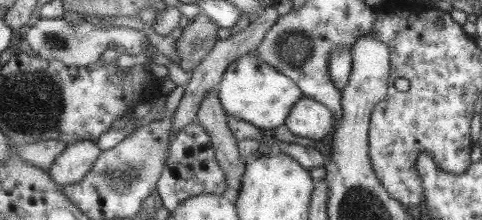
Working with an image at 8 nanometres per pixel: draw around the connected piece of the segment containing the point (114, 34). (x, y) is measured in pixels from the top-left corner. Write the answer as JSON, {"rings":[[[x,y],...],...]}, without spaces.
{"rings":[[[44,17],[30,24],[21,34],[31,49],[41,55],[42,59],[56,61],[59,59],[68,67],[86,67],[94,63],[107,47],[122,50],[130,55],[142,49],[142,41],[146,39],[143,32],[124,27],[99,26],[90,22],[70,23],[64,17]]]}

